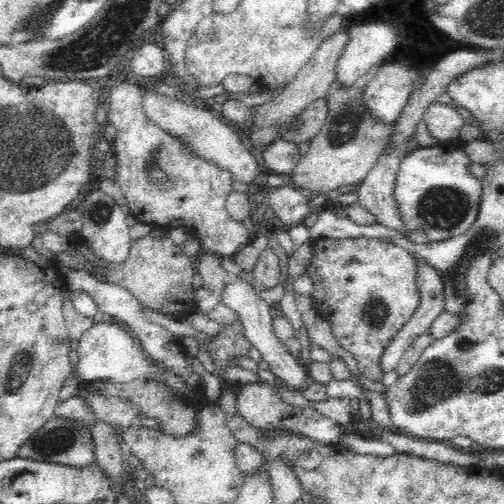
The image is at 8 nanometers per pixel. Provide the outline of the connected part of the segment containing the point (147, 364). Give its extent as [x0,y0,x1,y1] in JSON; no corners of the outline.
[77,318,195,402]

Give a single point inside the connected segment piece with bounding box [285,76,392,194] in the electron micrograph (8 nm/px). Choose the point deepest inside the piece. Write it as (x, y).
(344, 151)

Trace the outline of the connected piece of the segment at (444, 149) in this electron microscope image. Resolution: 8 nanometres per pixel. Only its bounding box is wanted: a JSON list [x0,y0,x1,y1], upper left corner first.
[394,142,483,242]

